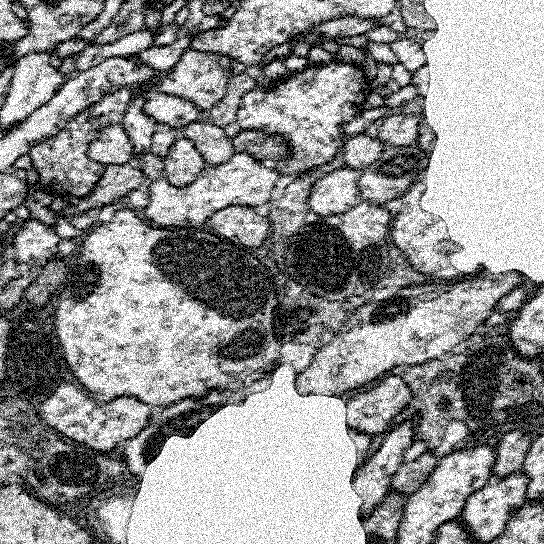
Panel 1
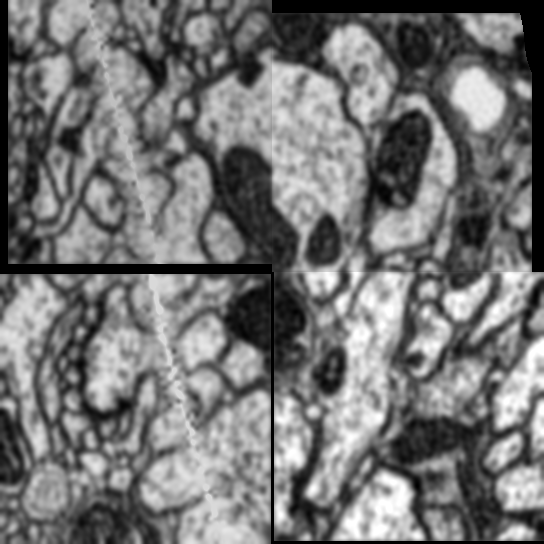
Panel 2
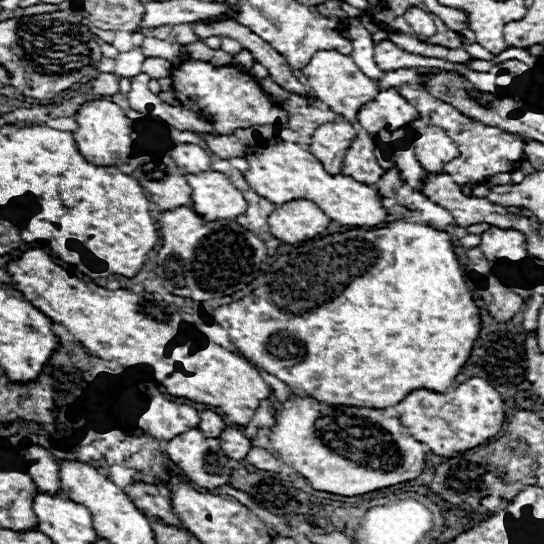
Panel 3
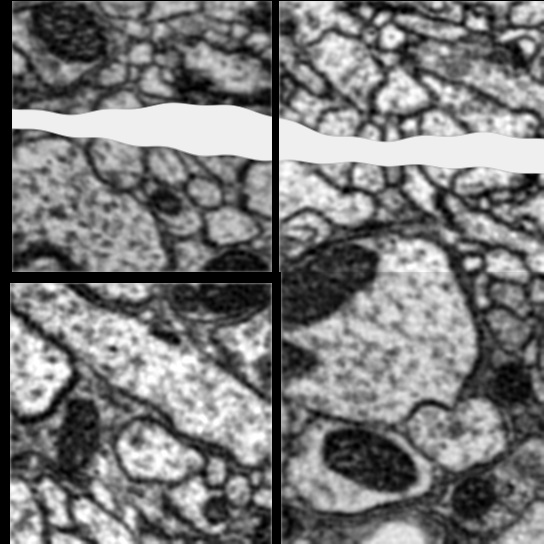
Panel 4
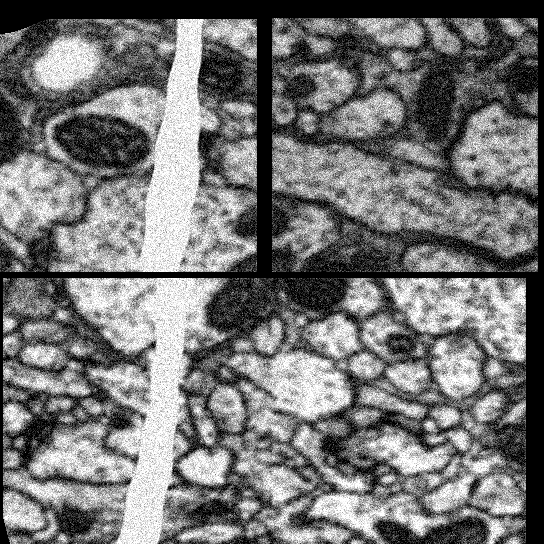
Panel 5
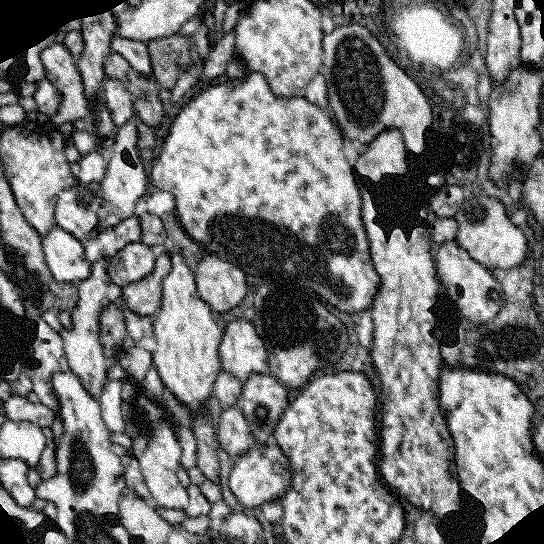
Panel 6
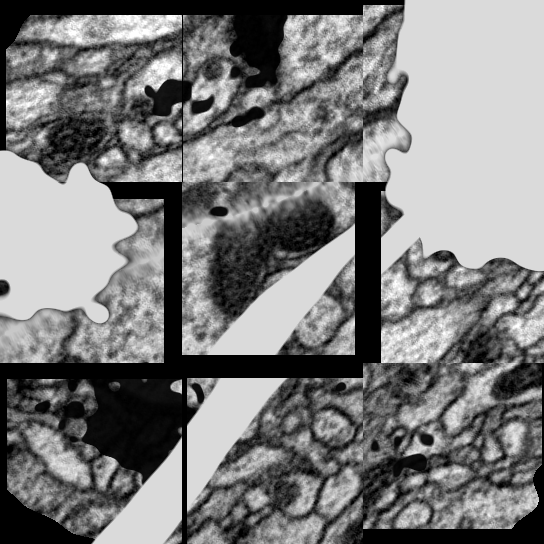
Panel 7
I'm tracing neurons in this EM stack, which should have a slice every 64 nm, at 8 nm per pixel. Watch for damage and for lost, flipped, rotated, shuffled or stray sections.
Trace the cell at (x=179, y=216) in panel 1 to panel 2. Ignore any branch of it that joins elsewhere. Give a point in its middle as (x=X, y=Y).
(x=177, y=254)

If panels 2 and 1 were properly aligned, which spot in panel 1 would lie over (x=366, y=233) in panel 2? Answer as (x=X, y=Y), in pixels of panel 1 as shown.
(x=251, y=387)

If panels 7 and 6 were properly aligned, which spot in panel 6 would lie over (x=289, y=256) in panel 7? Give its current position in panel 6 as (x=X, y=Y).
(x=258, y=298)

